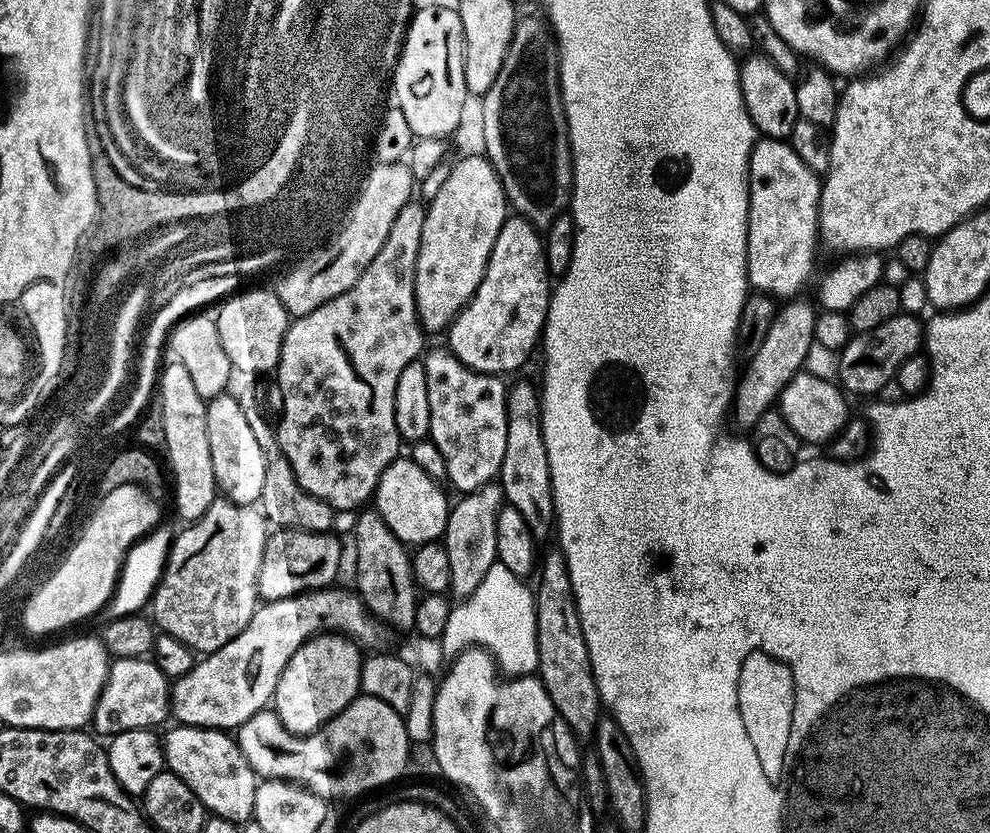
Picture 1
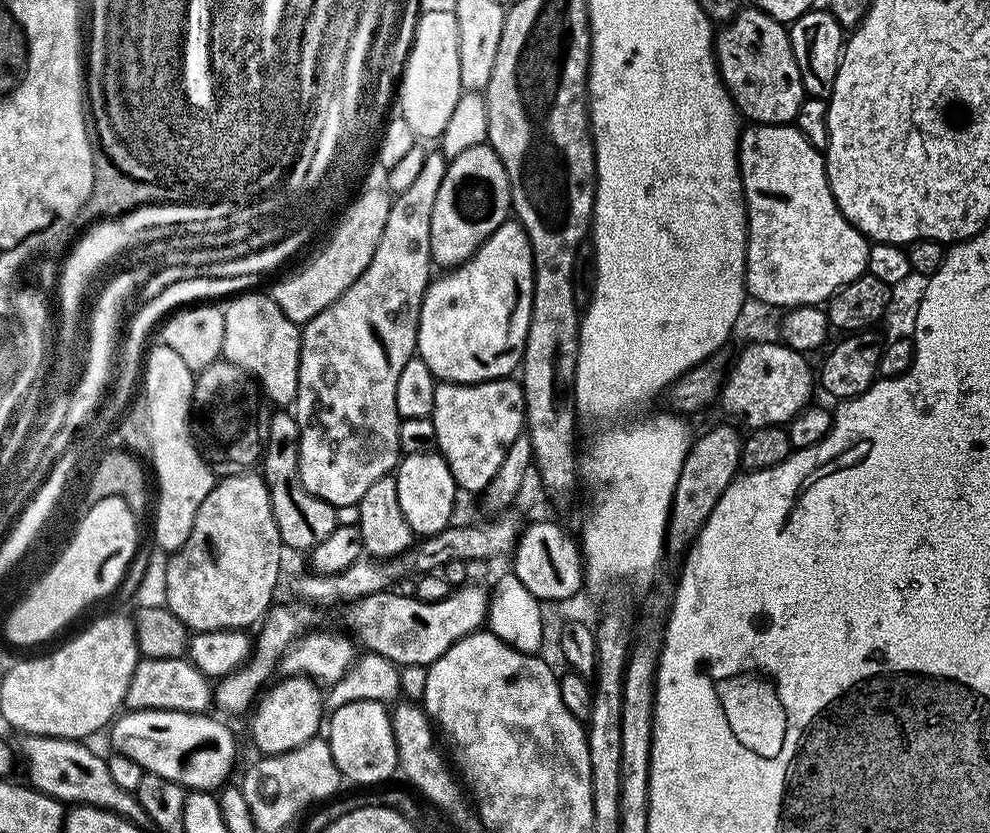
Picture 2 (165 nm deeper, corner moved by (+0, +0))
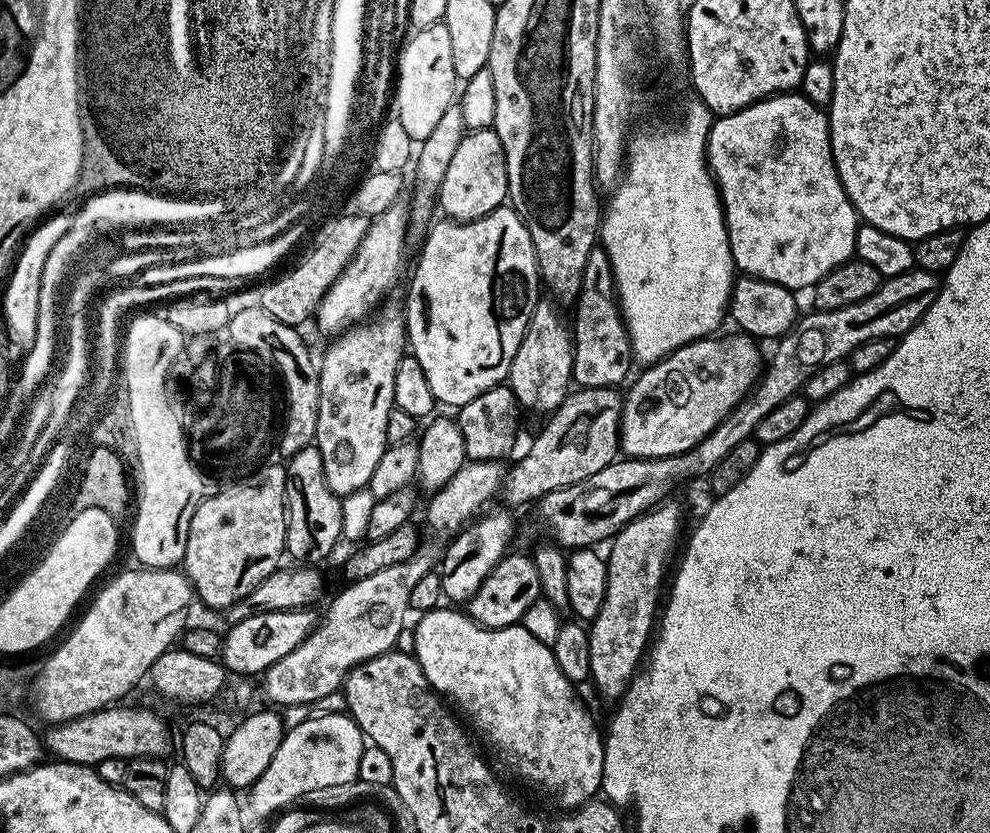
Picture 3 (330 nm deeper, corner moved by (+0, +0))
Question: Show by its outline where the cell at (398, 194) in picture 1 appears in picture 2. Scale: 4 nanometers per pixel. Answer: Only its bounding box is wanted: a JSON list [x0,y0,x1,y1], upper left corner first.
[270,187,393,326]

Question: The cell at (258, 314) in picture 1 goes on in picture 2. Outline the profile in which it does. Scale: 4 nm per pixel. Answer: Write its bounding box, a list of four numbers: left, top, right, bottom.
[223,290,301,405]

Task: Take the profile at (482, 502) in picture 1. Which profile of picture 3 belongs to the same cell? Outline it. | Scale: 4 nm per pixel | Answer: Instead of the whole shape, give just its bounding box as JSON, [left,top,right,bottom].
[506,298,572,414]

